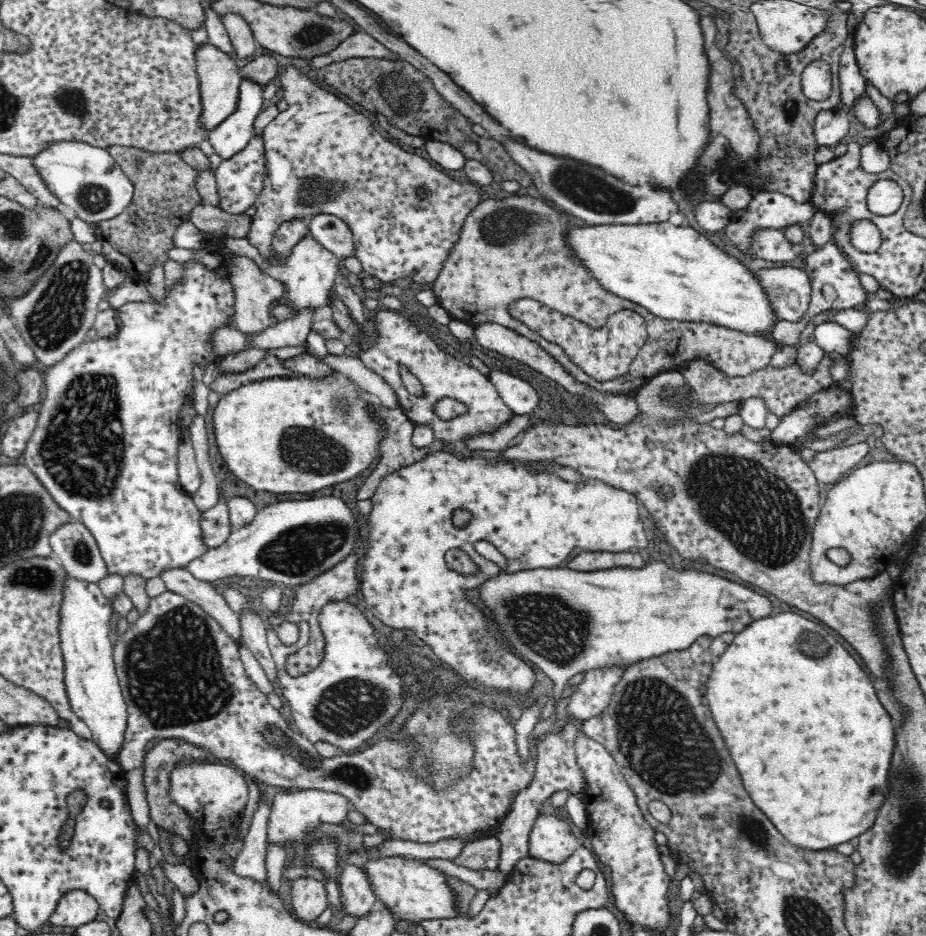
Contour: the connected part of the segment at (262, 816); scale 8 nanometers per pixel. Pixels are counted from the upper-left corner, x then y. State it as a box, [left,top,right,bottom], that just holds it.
[231,804,270,884]

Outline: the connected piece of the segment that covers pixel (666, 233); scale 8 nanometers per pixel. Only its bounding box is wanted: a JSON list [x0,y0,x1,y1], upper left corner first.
[572,221,780,336]

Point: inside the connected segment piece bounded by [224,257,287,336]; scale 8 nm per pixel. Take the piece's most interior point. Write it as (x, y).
(255, 291)

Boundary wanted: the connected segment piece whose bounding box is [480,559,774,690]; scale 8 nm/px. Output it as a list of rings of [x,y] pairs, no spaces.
[[[660,559],[646,561],[644,565],[640,565],[640,568],[604,568],[604,570],[596,569],[596,572],[580,572],[576,569],[569,569],[564,565],[547,569],[536,568],[534,570],[524,570],[512,574],[503,574],[502,572],[500,576],[484,582],[480,586],[480,591],[482,600],[494,612],[494,618],[498,622],[498,626],[502,632],[504,632],[506,640],[512,644],[512,648],[516,648],[520,656],[524,656],[526,660],[534,662],[535,666],[540,668],[548,678],[552,678],[554,686],[558,690],[564,690],[566,682],[569,682],[571,678],[578,676],[578,674],[590,674],[591,671],[602,670],[602,668],[625,669],[628,666],[632,666],[632,664],[636,664],[636,662],[642,662],[642,660],[648,658],[656,658],[656,656],[662,656],[662,654],[676,650],[686,650],[686,648],[690,648],[702,636],[716,638],[716,636],[726,634],[726,632],[737,635],[746,626],[750,626],[752,622],[770,618],[772,612],[774,612],[774,604],[766,596],[742,584],[696,568],[678,569],[670,567],[664,560]]]

